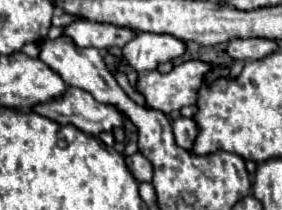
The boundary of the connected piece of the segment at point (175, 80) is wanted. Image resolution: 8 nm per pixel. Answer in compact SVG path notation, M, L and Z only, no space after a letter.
M187 60L177 64L169 74L159 74L157 70L141 76L137 80L137 90L147 98L147 106L161 110L165 114L181 110L183 106L195 104L199 88L209 72L213 72L211 62Z

